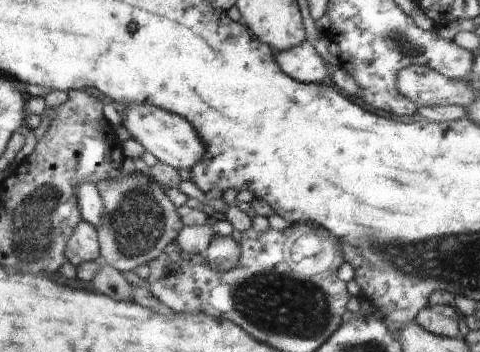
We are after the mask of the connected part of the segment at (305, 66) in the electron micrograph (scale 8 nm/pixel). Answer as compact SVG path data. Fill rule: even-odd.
M306 40L288 51L275 52L279 66L291 78L302 83L321 83L331 75L329 64Z

